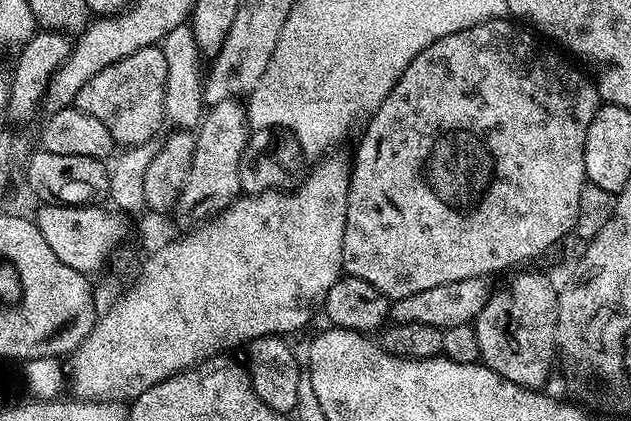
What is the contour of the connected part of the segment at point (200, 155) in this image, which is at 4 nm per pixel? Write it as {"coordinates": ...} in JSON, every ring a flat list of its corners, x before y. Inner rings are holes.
{"coordinates":[[235,99,218,103,205,110,201,124,194,133,192,167,178,196,176,213,186,221,206,223,240,196,240,159,252,130,246,119,246,107]]}

